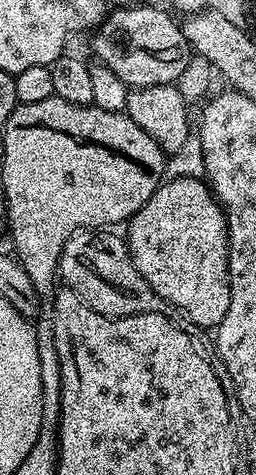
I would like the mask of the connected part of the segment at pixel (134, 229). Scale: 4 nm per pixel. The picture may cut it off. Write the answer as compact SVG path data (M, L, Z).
M187 175L181 179L168 179L161 183L158 190L150 197L150 201L146 201L146 205L142 205L142 209L138 209L138 213L133 215L126 224L126 242L128 251L132 255L134 265L138 269L138 273L142 273L142 277L150 285L150 289L154 289L154 293L158 293L158 297L162 297L168 302L169 308L185 311L194 322L200 327L209 327L215 329L220 326L222 317L226 317L226 309L230 309L230 277L228 276L228 222L224 216L224 210L220 208L220 202L216 200L212 194L212 188L208 186L203 178Z

